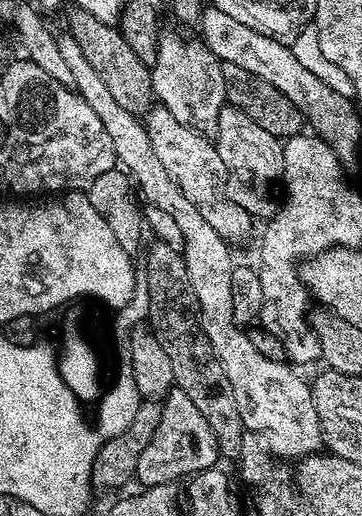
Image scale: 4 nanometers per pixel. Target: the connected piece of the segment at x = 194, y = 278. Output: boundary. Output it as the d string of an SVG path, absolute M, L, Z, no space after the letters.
M63 35L58 38L58 45L64 62L72 72L76 94L93 109L93 113L97 114L105 126L106 133L112 138L116 160L132 177L134 184L136 181L146 199L145 203L168 214L181 230L183 260L185 269L189 269L193 293L197 293L199 323L203 326L213 353L221 361L221 369L225 369L225 377L229 377L229 385L233 389L233 397L237 397L237 409L241 413L244 428L250 434L252 431L253 434L260 435L263 438L262 446L284 460L298 461L304 455L316 454L323 447L323 434L321 421L317 421L317 405L313 405L311 383L303 380L295 372L298 370L294 366L261 357L261 353L253 349L253 341L249 341L247 331L235 322L232 248L227 240L211 228L181 193L153 153L146 126L117 104L94 67L87 63L77 41L70 35Z

